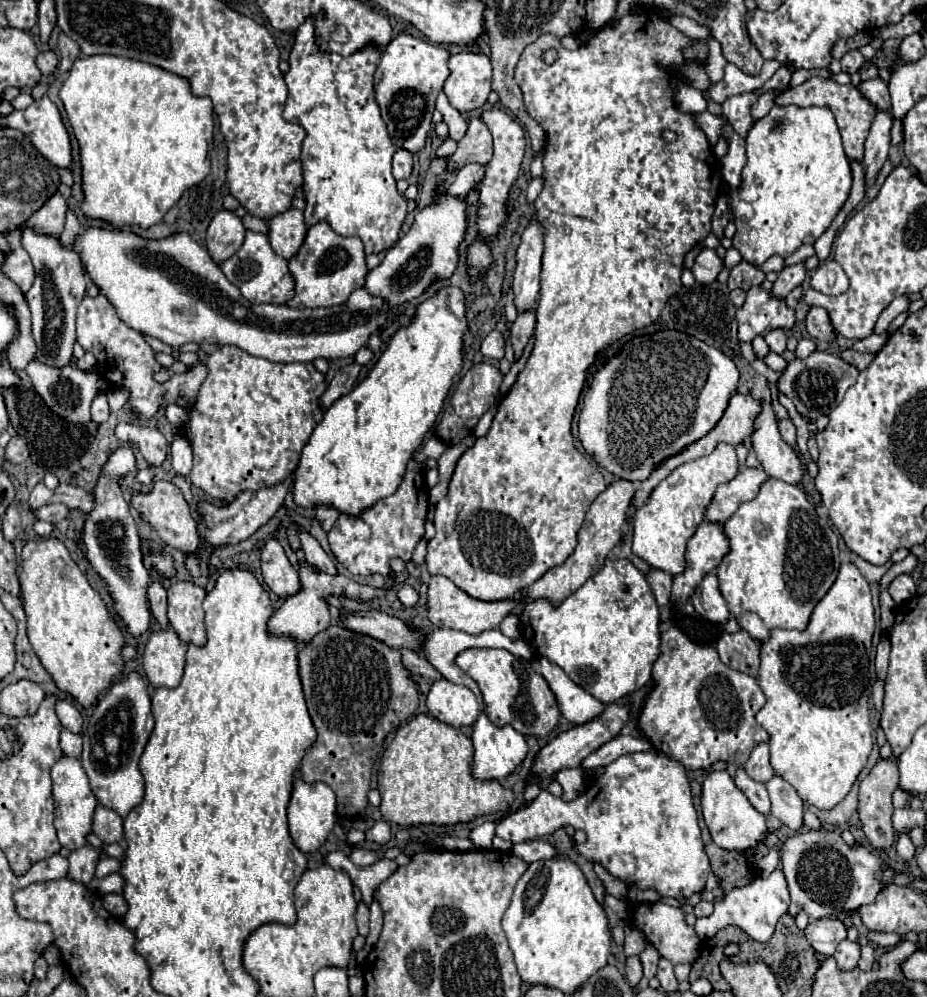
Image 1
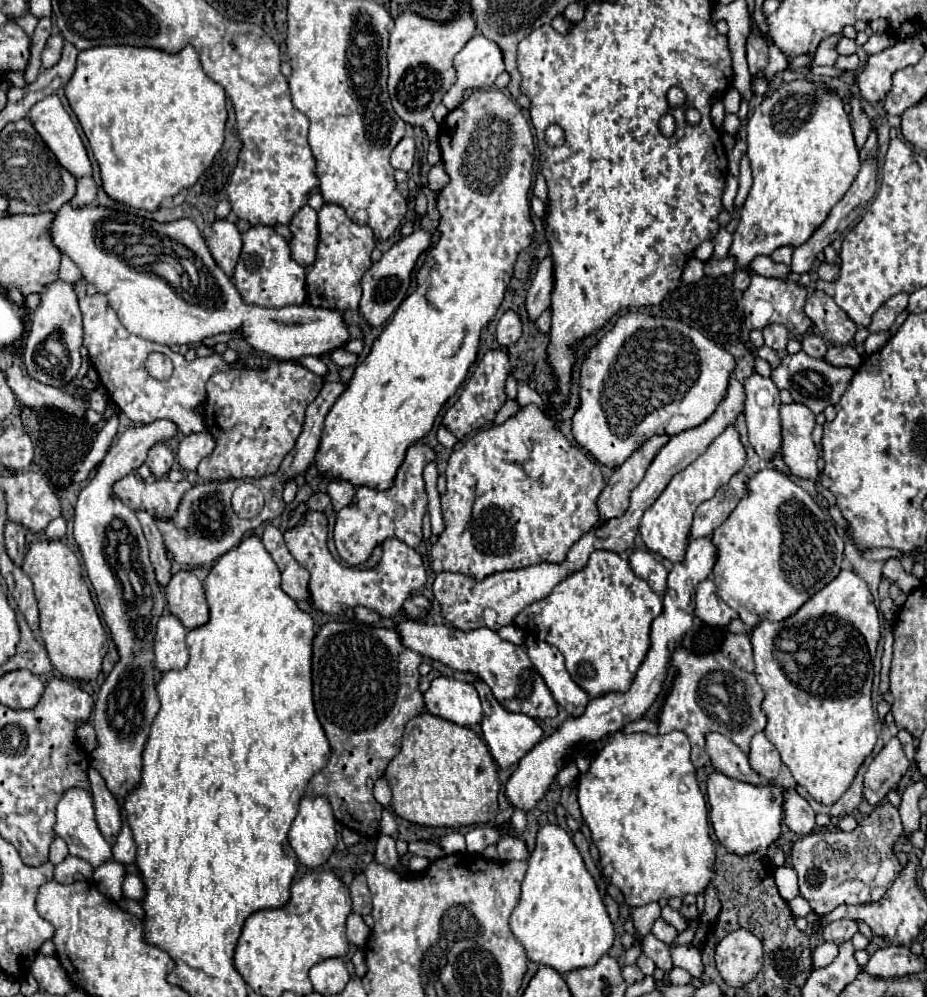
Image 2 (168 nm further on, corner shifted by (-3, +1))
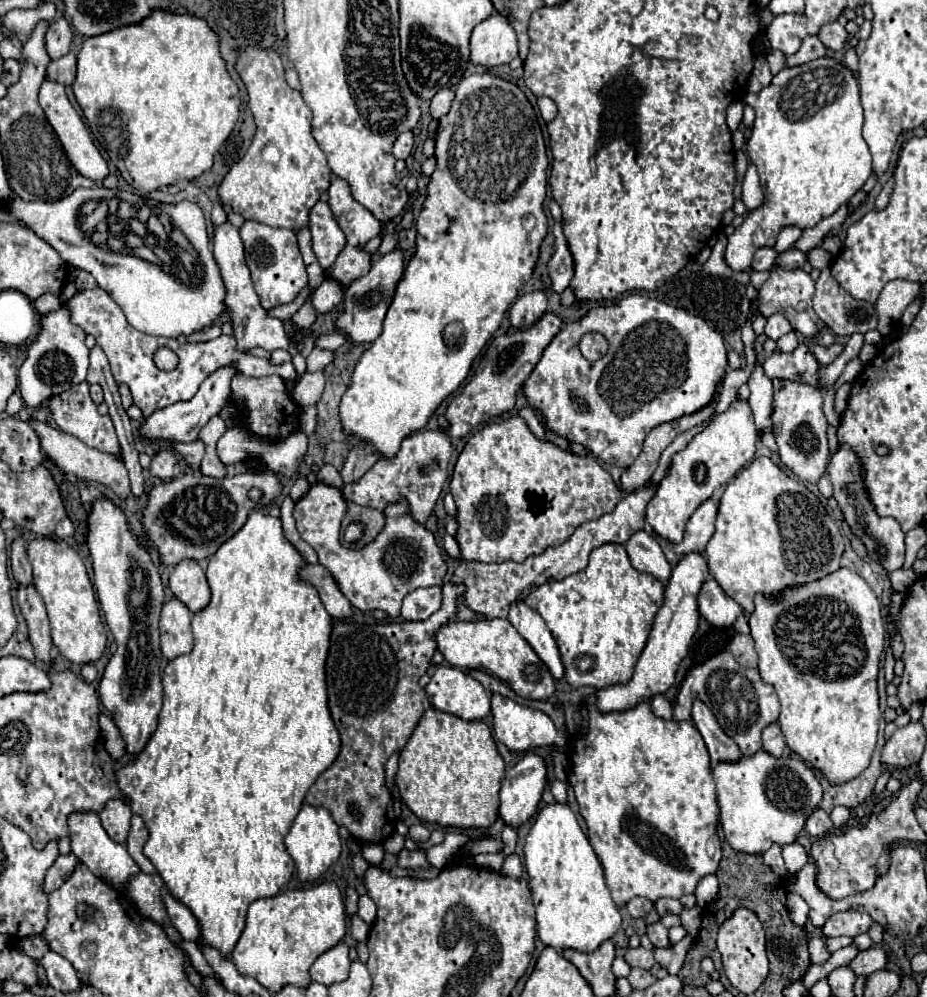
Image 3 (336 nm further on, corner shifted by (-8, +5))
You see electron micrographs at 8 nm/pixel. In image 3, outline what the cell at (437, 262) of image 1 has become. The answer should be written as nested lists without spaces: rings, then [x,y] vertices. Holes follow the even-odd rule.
[[[394,249],[386,255],[382,255],[380,259],[376,257],[372,263],[372,269],[364,277],[356,279],[344,291],[344,313],[336,321],[336,325],[348,333],[350,341],[368,345],[382,333],[382,323],[384,323],[386,311],[394,299],[394,291],[396,291],[396,285],[400,283],[402,275],[404,275],[404,251]]]

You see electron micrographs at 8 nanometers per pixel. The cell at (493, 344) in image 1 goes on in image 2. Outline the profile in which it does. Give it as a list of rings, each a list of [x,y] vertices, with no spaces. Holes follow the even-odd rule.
[[[505,311],[503,317],[497,323],[497,341],[501,347],[509,347],[511,343],[515,343],[523,333],[523,323],[521,317],[515,311]]]

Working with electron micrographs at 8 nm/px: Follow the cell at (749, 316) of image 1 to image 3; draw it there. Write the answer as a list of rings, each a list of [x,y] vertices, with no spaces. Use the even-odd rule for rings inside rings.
[[[776,267],[770,271],[770,277],[760,287],[758,311],[764,317],[770,317],[774,313],[782,313],[788,317],[794,331],[800,331],[804,337],[816,337],[824,329],[824,323],[818,319],[818,315],[812,309],[812,295],[814,295],[814,281],[806,271],[802,271],[802,269],[786,271],[786,269]]]

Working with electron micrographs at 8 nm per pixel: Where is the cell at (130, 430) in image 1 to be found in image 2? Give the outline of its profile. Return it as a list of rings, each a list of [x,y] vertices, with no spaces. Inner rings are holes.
[[[157,443],[151,451],[149,451],[149,457],[147,457],[147,465],[153,473],[153,477],[161,479],[169,473],[171,465],[173,465],[173,453],[171,449],[165,445],[165,443]]]

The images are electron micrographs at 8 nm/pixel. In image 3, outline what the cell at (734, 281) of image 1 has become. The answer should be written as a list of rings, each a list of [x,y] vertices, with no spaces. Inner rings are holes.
[[[792,249],[792,251],[784,251],[784,253],[778,253],[776,257],[776,265],[786,269],[786,271],[792,271],[792,269],[798,269],[806,263],[806,255],[798,249]]]

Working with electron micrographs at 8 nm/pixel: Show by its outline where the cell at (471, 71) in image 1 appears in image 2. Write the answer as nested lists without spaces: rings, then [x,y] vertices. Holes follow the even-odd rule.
[[[473,35],[467,45],[455,57],[457,81],[445,93],[443,105],[453,111],[457,103],[461,103],[461,95],[467,89],[481,89],[491,87],[499,73],[505,71],[505,61],[499,45],[485,35]]]

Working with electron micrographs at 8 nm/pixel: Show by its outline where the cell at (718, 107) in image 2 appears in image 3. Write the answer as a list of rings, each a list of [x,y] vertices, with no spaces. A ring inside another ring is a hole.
[[[734,101],[726,109],[726,125],[730,127],[730,131],[734,131],[738,127],[738,123],[742,121],[742,107],[744,107],[742,101]]]

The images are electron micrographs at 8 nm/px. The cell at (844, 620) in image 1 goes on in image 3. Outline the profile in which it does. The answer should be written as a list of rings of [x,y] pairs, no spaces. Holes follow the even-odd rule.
[[[844,567],[818,581],[786,591],[778,601],[756,595],[754,603],[756,609],[748,623],[760,657],[758,671],[762,681],[770,683],[778,693],[782,705],[778,725],[786,737],[786,745],[812,769],[826,775],[830,783],[854,779],[870,763],[880,723],[876,679],[886,631],[876,593],[854,569]]]

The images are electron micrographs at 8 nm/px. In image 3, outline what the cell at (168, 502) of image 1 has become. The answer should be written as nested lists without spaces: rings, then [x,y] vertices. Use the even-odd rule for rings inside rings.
[[[30,421],[32,427],[36,429],[38,437],[40,437],[40,443],[42,443],[42,451],[64,471],[64,473],[72,473],[76,477],[82,477],[86,481],[98,481],[106,487],[110,487],[122,501],[126,501],[132,491],[130,491],[130,479],[128,479],[128,469],[124,467],[122,461],[118,461],[114,455],[110,453],[102,453],[98,449],[92,449],[88,445],[84,445],[80,439],[76,437],[70,437],[46,423],[40,423],[40,421]]]

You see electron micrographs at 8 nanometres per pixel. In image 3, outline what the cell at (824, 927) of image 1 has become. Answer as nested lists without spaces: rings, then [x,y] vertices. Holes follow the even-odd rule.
[[[842,911],[828,919],[828,923],[822,927],[822,933],[826,937],[840,937],[840,935],[856,937],[860,933],[866,933],[870,925],[872,925],[872,917],[868,913]]]

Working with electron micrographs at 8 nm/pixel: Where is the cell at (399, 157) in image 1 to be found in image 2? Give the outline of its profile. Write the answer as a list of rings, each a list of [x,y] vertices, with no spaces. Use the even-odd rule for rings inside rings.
[[[405,135],[397,147],[393,149],[391,153],[391,165],[393,169],[403,169],[403,171],[409,171],[413,167],[413,155],[415,155],[415,143],[413,143],[413,137]]]

